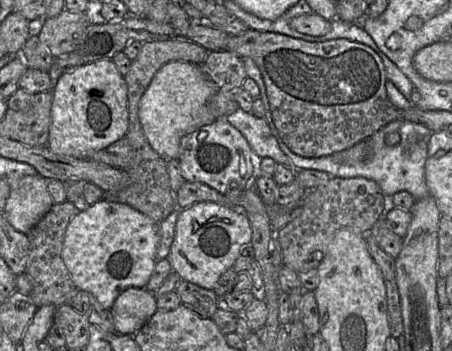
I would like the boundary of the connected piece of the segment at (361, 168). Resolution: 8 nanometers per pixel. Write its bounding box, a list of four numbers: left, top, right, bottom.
[243,58,432,200]

